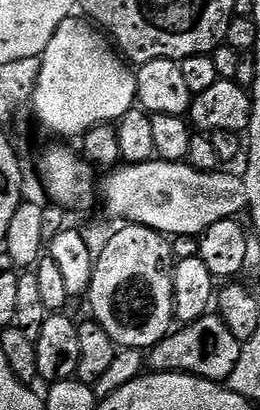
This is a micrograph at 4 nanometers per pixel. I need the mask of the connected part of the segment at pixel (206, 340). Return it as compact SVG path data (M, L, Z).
M209 313L169 333L147 352L146 363L156 373L183 373L197 375L200 379L228 381L234 373L234 365L238 365L241 346L242 343L231 335L221 316Z

